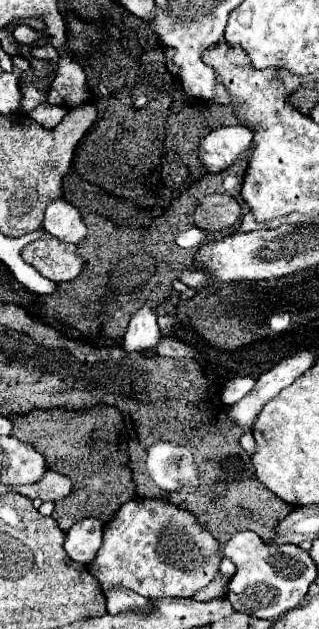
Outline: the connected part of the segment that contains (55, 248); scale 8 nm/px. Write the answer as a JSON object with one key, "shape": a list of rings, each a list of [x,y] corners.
{"shape":[[[52,235],[28,243],[22,251],[22,259],[36,267],[40,275],[56,283],[72,281],[80,275],[84,265],[76,253],[76,245],[62,243]]]}

